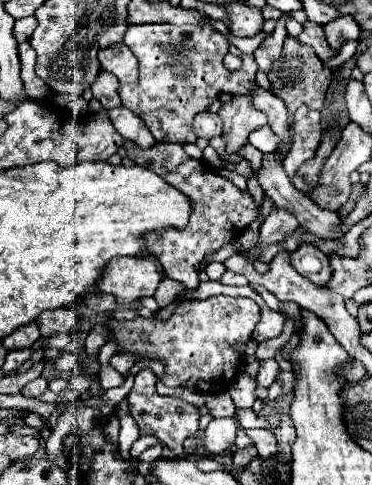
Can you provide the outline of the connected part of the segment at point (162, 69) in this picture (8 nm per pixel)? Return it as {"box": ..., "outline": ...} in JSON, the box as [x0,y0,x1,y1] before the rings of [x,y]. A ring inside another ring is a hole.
{"box":[118,24,258,143],"outline":[[[132,24],[124,35],[124,45],[140,59],[140,81],[136,85],[120,85],[118,93],[122,105],[136,113],[160,143],[196,143],[192,119],[200,111],[206,111],[220,93],[246,93],[258,69],[254,57],[246,55],[246,71],[230,73],[222,65],[222,59],[228,53],[228,41],[212,25],[196,29],[194,25]]]}

